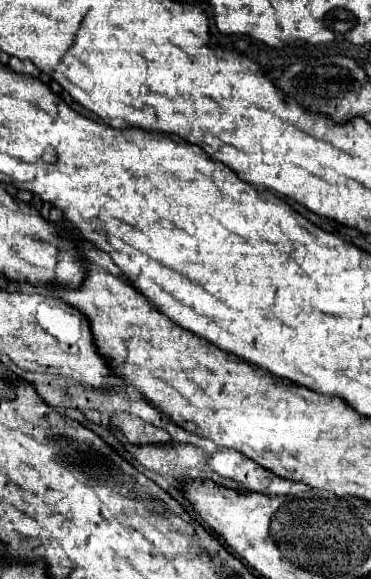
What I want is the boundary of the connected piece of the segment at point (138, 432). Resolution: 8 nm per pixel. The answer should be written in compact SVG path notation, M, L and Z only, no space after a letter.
M116 413L110 421L112 427L118 427L120 433L126 433L126 439L132 443L154 443L154 445L170 445L172 437L150 423L144 423L142 419L130 415L130 413Z

